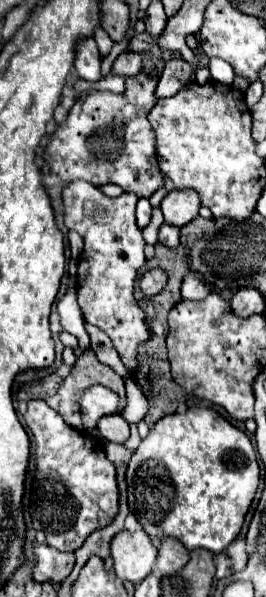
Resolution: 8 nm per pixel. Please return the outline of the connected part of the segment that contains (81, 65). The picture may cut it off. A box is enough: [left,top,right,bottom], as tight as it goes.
[73,38,101,82]

